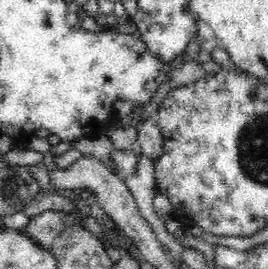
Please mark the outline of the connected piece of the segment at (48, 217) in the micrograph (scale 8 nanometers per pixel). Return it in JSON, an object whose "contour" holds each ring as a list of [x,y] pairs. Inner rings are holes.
{"contour":[[[46,211],[41,215],[34,216],[28,226],[24,228],[24,232],[36,245],[44,250],[51,252],[53,241],[57,239],[66,227],[72,225],[83,225],[77,217],[72,214],[64,213],[64,211]]]}

